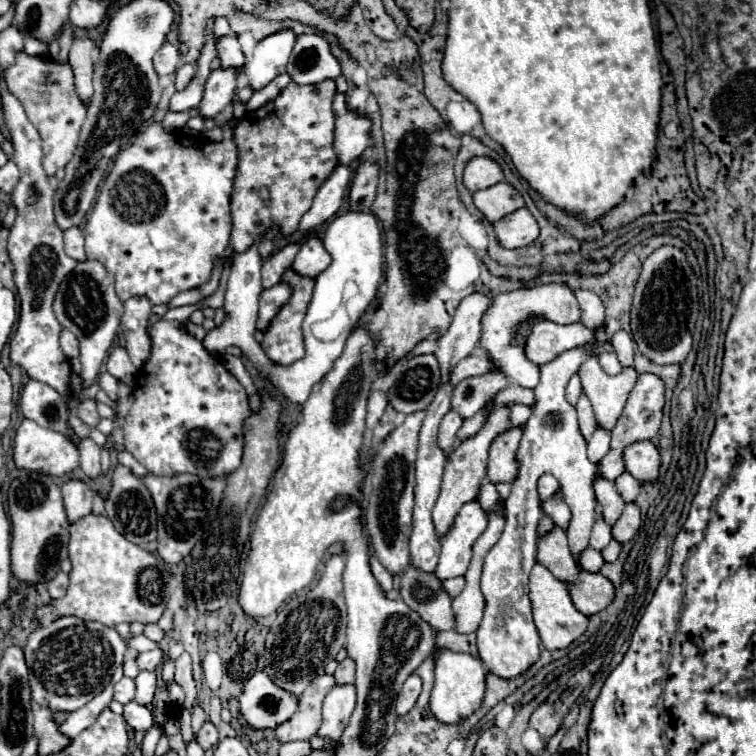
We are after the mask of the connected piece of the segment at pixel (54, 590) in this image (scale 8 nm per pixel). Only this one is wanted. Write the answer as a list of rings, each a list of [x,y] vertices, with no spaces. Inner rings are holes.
[[[59,572],[51,582],[49,582],[49,594],[51,598],[63,598],[67,594],[67,588],[69,588],[69,576],[65,572]]]

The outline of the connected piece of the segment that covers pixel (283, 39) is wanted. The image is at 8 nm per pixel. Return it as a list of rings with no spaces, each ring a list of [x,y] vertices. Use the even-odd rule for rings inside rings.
[[[283,30],[273,36],[267,36],[255,46],[255,52],[245,68],[249,86],[253,90],[265,88],[273,78],[277,78],[277,74],[285,72],[293,42],[295,34],[291,30]]]

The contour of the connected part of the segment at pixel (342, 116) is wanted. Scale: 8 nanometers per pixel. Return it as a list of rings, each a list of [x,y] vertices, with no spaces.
[[[335,94],[333,100],[335,112],[335,150],[341,164],[351,164],[361,156],[369,144],[371,120],[351,112],[345,102],[345,94]]]

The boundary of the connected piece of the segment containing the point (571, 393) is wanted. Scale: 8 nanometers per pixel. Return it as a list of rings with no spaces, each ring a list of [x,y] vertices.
[[[577,374],[569,380],[565,394],[567,394],[567,402],[575,406],[575,404],[577,404],[577,398],[581,396],[581,382],[579,382],[579,376],[577,376]]]

